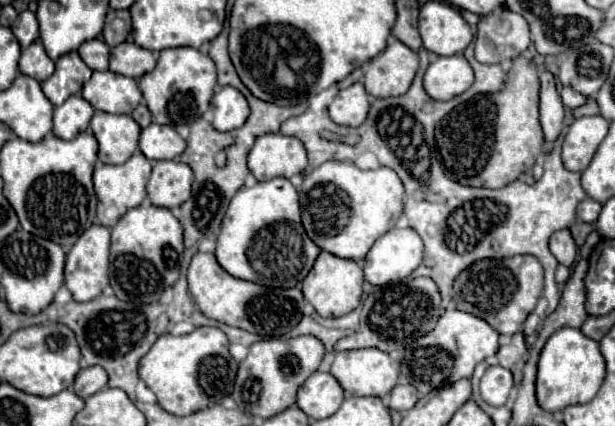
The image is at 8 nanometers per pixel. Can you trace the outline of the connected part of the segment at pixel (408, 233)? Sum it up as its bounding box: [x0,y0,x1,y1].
[364,228,424,286]

